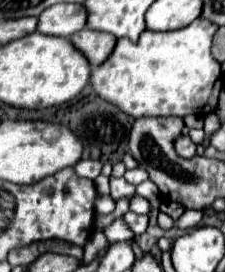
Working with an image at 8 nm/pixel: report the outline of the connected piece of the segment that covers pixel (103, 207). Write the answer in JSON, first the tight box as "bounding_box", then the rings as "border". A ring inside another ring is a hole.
{"bounding_box":[96,195,114,215],"border":[[[110,195],[96,197],[96,215],[110,215],[114,211],[114,199]]]}

